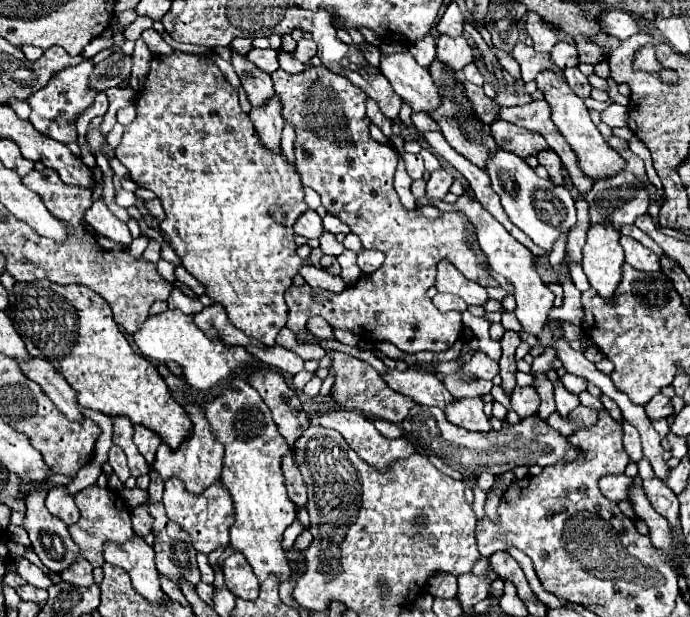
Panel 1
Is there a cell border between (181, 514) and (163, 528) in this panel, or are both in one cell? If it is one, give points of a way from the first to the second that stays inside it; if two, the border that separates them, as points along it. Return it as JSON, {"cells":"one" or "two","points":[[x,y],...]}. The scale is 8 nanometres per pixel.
{"cells":"two","points":[[162,503],[165,506],[168,518],[172,522],[176,522],[178,526],[181,526],[185,533],[188,533],[197,553]]}

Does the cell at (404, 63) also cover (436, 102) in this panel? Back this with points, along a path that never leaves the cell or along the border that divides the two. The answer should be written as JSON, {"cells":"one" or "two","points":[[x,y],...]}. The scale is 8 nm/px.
{"cells":"one","points":[[421,83]]}

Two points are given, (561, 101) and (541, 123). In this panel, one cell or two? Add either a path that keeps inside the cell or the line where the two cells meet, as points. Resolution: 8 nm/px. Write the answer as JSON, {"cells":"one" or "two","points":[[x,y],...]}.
{"cells":"two","points":[[544,100],[550,105],[552,122],[576,155],[577,165],[580,167],[580,170],[594,182]]}

